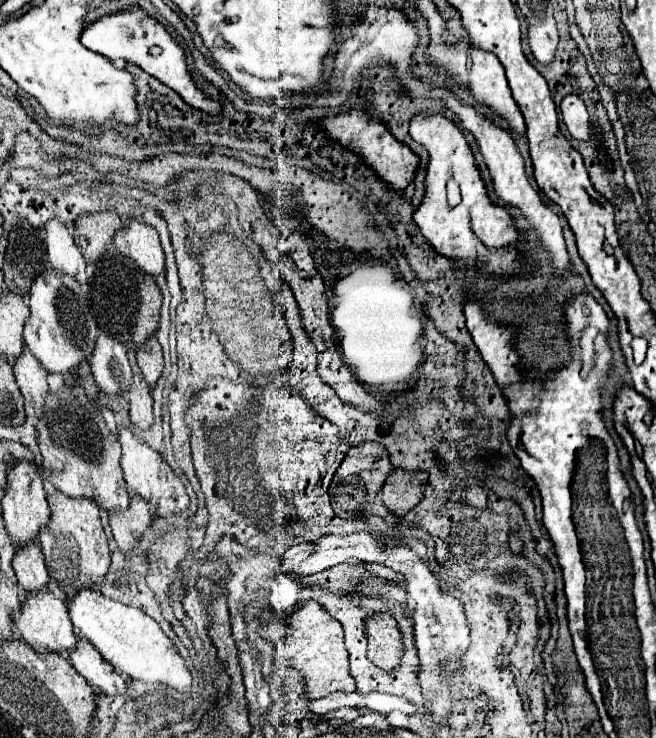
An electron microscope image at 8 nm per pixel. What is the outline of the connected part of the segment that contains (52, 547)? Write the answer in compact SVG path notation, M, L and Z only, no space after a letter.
M61 492L47 496L51 506L51 522L39 534L45 564L49 576L59 584L65 598L73 598L79 588L95 588L107 576L111 564L111 552L107 548L107 536L99 520L99 508L87 498L67 498Z

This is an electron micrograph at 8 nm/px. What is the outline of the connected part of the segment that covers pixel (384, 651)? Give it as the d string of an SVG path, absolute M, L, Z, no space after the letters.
M391 612L371 614L367 620L367 640L369 640L369 660L383 670L397 666L403 652L401 634Z

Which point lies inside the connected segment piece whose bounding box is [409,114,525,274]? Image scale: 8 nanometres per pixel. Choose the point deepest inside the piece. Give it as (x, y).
(475, 229)

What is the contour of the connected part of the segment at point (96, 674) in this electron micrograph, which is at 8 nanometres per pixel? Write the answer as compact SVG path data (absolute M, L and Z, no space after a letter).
M79 638L77 650L71 652L71 662L75 670L93 686L95 692L107 694L107 696L127 694L129 684L123 680L121 674L115 674L113 666L107 666L107 662L91 646L91 642Z

